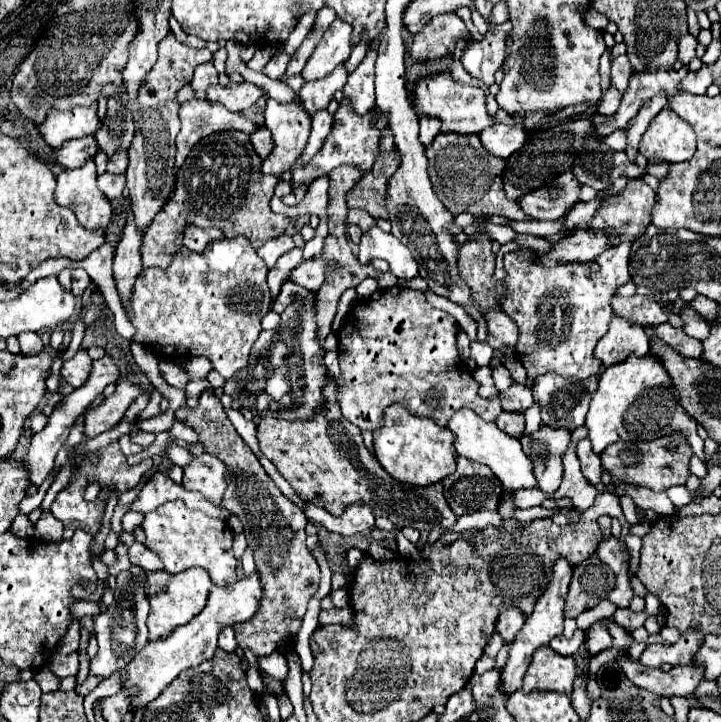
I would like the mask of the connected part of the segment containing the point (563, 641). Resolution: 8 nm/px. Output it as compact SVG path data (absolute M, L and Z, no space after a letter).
M577 628L571 638L555 636L555 638L549 642L549 646L551 646L557 654L561 654L561 656L573 656L583 642L585 642L585 632Z

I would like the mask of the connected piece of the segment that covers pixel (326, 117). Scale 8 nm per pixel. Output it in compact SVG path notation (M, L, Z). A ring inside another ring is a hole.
M321 110L321 112L317 112L313 116L311 136L309 136L309 142L307 142L305 150L303 150L303 160L309 160L309 158L313 158L319 152L323 140L331 132L331 124L333 124L333 116L329 114L329 110Z

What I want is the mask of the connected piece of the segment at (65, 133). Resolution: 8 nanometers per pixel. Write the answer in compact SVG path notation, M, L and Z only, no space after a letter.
M97 104L93 106L73 106L71 110L51 110L47 120L39 126L41 136L51 148L61 148L65 140L83 138L99 128Z

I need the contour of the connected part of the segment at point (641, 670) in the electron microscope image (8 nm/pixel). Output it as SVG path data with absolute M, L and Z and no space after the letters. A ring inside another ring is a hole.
M629 656L617 658L625 676L639 688L645 688L659 696L693 696L697 684L705 678L705 668L691 664L691 666L673 666L669 672L661 668L647 668L639 660Z

